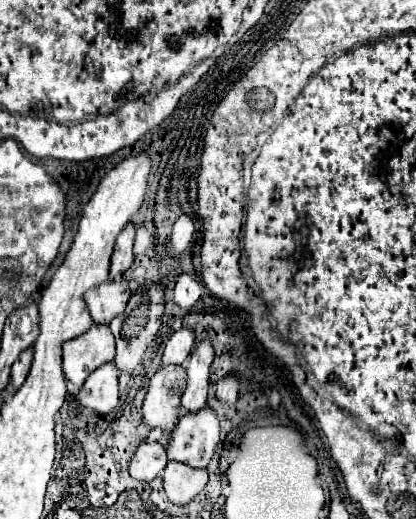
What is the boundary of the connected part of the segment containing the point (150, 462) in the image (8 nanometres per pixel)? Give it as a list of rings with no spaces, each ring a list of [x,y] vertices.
[[[141,442],[129,464],[129,474],[139,482],[153,480],[167,464],[167,454],[157,442]]]

